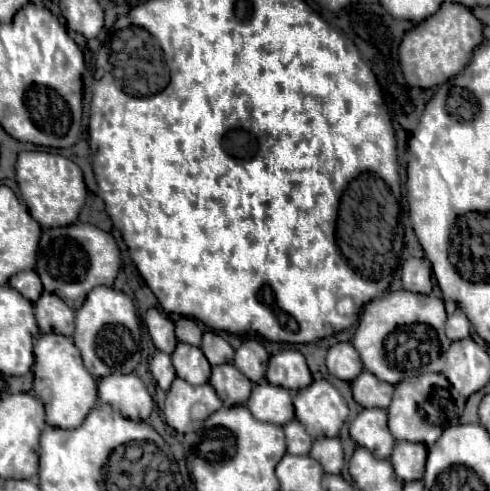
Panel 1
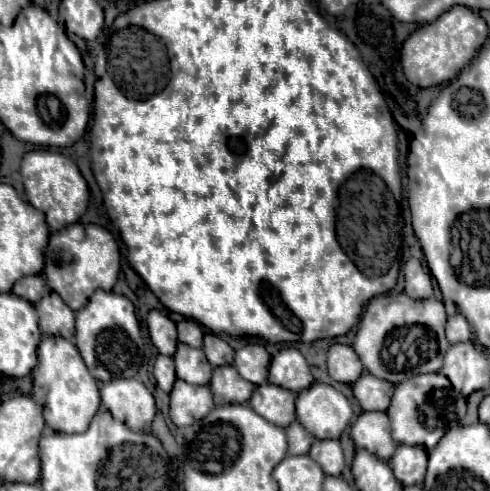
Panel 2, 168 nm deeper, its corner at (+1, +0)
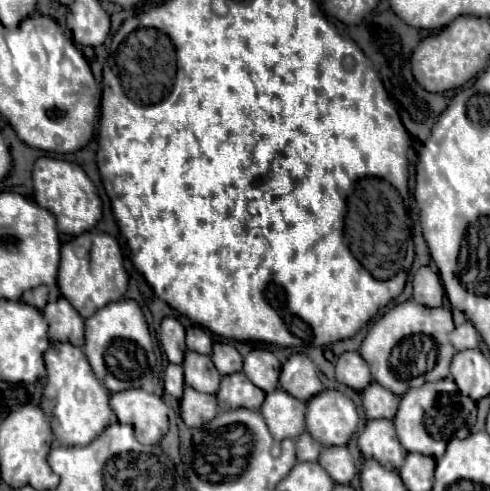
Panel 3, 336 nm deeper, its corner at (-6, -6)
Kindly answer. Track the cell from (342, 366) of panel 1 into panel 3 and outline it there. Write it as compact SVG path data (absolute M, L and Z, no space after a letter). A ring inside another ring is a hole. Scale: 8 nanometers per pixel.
M343 353L337 361L337 381L363 391L371 383L371 371L359 353Z

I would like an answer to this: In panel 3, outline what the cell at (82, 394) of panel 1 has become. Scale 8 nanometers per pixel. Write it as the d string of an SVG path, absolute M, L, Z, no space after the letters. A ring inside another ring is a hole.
M53 343L45 351L47 385L44 386L40 407L51 416L51 429L61 445L87 445L111 421L109 391L95 379L85 353L71 343Z

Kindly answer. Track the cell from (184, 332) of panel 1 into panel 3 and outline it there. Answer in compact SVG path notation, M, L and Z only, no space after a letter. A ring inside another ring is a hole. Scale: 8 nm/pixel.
M197 325L187 329L187 349L201 355L211 355L211 347L213 347L213 339L207 329L197 327Z

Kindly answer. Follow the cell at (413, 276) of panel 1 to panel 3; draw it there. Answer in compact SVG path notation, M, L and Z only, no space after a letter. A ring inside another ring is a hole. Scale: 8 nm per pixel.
M421 267L413 277L413 299L425 307L443 305L443 285L431 267Z

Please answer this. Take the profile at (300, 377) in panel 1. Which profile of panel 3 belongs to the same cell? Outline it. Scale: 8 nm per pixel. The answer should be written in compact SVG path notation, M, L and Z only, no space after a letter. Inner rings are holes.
M295 353L289 357L289 361L283 365L279 383L289 395L301 401L309 401L311 397L323 391L315 363L303 353Z

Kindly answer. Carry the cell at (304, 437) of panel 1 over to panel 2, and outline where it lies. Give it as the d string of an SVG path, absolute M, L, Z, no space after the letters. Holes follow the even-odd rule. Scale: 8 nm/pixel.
M298 421L286 427L286 437L288 437L288 453L308 453L314 441L314 437Z

